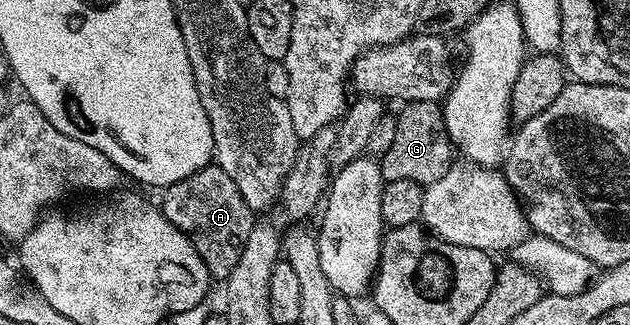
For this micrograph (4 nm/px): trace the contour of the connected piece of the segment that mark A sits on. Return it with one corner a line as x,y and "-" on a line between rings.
210,163
189,177
171,183
162,195
159,207
163,215
190,237
212,278
225,281
236,267
255,222
255,213
245,204
233,179
219,166

